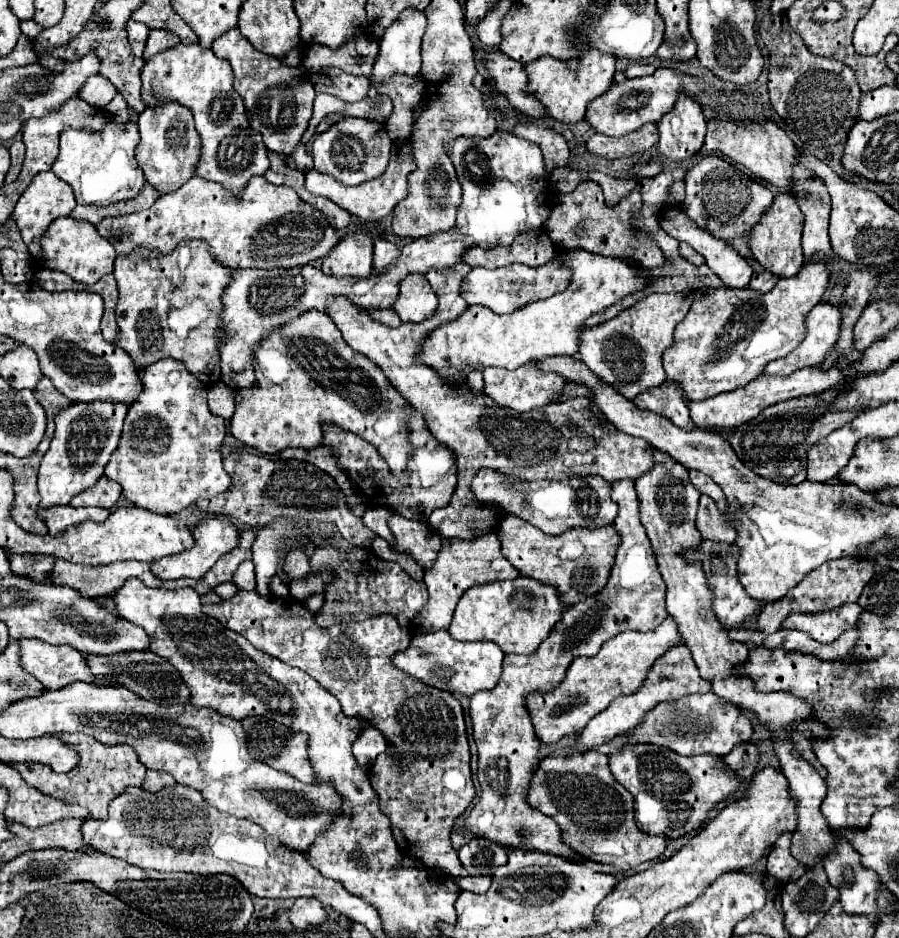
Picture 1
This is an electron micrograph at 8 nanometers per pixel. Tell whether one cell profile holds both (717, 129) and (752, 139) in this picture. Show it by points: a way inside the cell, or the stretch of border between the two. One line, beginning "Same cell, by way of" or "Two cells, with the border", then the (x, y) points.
Same cell, by way of (734, 142)

